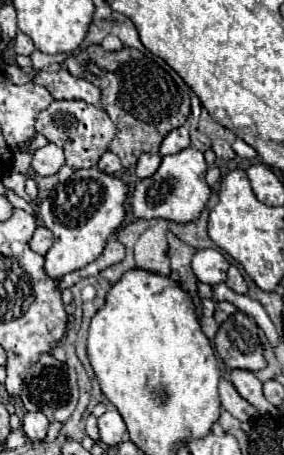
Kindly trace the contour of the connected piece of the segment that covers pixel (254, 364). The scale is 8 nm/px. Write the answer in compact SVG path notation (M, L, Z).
M243 312L231 314L213 340L215 350L229 368L263 370L267 366L255 320Z

